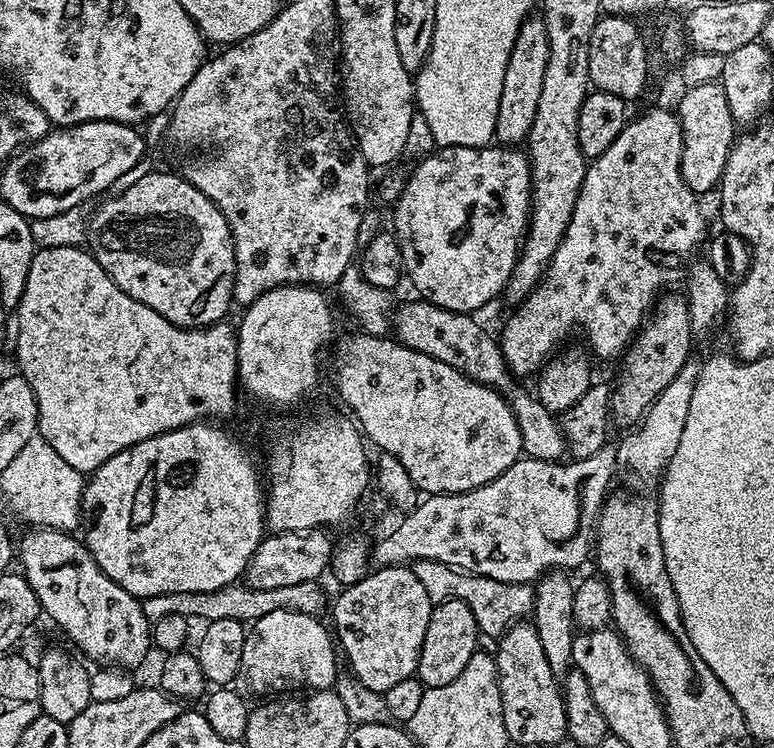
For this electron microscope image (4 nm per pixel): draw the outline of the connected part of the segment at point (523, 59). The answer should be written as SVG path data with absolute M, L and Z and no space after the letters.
M533 14L522 22L518 38L514 38L514 50L510 50L510 62L506 62L506 78L502 82L502 99L498 101L495 143L500 146L520 146L527 141L534 126L534 114L538 114L538 98L542 94L542 78L546 78L546 62L550 60L550 44L543 15Z

